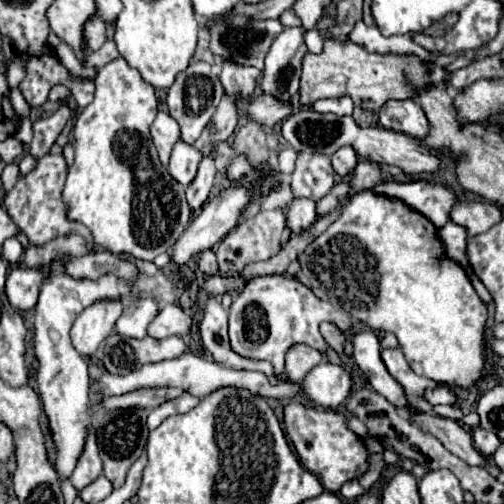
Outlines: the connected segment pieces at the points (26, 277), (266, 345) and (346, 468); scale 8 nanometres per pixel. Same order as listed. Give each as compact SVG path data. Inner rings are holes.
M15 268L7 276L5 292L11 300L11 306L17 310L31 310L37 304L39 284L43 282L43 274L29 268Z
M283 274L257 276L243 288L243 292L231 304L229 338L237 354L255 360L269 360L275 368L275 374L283 374L285 352L293 344L307 344L321 352L329 348L329 344L323 340L319 332L321 322L331 322L343 332L349 332L353 324L347 312L335 308L329 300L319 298L311 288L301 284L297 278Z
M289 402L285 406L285 430L291 438L301 464L319 476L325 490L339 492L339 488L347 480L361 478L369 468L369 450L359 440L355 432L347 426L347 416L333 408L313 408L313 406L297 406L299 402Z

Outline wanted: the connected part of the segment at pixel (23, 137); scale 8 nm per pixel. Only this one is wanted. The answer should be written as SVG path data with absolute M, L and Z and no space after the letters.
M21 118L19 120L17 130L15 130L15 138L21 140L23 144L29 144L31 142L31 120L29 118Z

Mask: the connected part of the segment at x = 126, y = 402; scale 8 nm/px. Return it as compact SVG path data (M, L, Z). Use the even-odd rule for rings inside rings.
M139 388L135 392L127 392L127 396L111 396L111 400L103 400L103 408L155 408L171 398L177 398L181 388Z

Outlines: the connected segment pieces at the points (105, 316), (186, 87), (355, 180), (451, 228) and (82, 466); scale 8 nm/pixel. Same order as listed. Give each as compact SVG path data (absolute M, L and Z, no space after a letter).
M103 300L85 308L71 328L71 342L81 356L91 356L99 344L113 332L115 320L123 312L121 302Z
M191 62L187 70L183 70L175 84L167 90L167 106L171 116L179 122L181 126L181 138L187 144L193 144L199 134L203 132L203 128L209 124L215 108L219 106L223 98L223 86L219 82L219 76L213 72L211 64L207 62Z
M359 162L355 172L353 172L353 178L351 178L353 192L363 190L363 188L371 188L379 180L381 180L381 174L379 174L379 166L377 164L373 164L373 162Z
M447 222L445 228L439 230L439 236L445 244L445 250L447 250L447 256L457 260L463 268L467 266L467 254L465 254L465 244L467 244L467 234L465 234L465 228L457 226L455 222Z
M91 428L89 438L85 442L85 450L83 450L83 454L77 462L77 468L75 468L75 472L71 474L69 480L75 486L75 490L83 490L87 484L91 484L101 474L103 474L103 462L99 458L97 444L95 444L95 432Z

